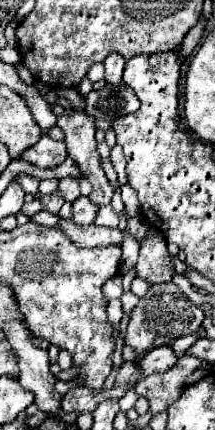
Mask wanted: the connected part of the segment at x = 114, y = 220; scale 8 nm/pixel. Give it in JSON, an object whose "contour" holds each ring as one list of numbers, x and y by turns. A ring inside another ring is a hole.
{"contour":[[109,204,99,208,94,223,98,226,111,226,111,228,117,228,117,226,119,226,119,216,115,214,113,208,111,208]]}

